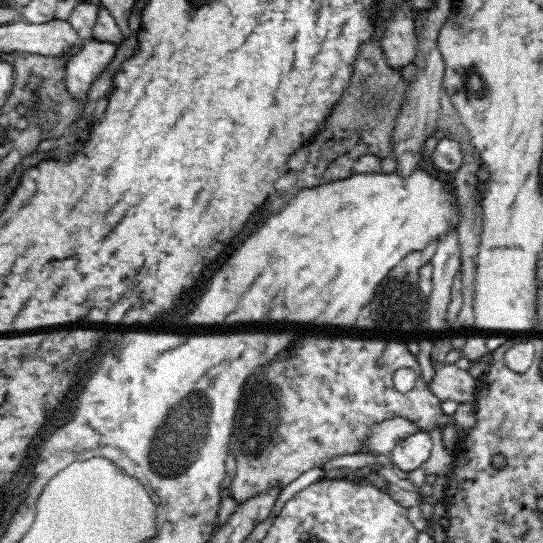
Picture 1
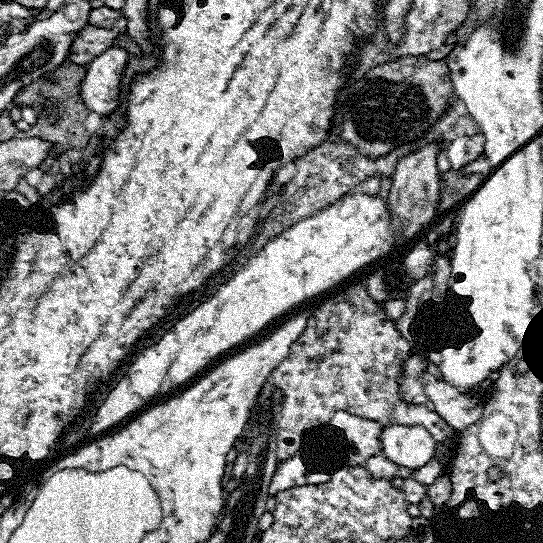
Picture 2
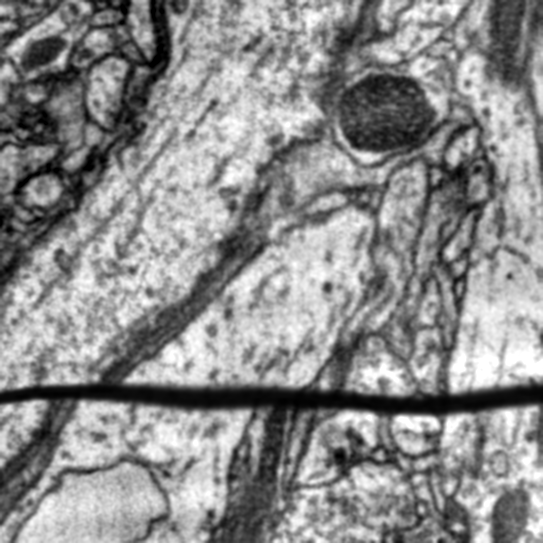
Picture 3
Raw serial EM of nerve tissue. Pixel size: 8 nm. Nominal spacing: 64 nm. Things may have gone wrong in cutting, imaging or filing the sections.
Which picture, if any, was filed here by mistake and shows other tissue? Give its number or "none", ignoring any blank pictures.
none

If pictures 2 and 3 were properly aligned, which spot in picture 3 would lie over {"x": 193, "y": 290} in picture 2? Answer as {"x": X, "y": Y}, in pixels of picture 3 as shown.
{"x": 184, "y": 297}

